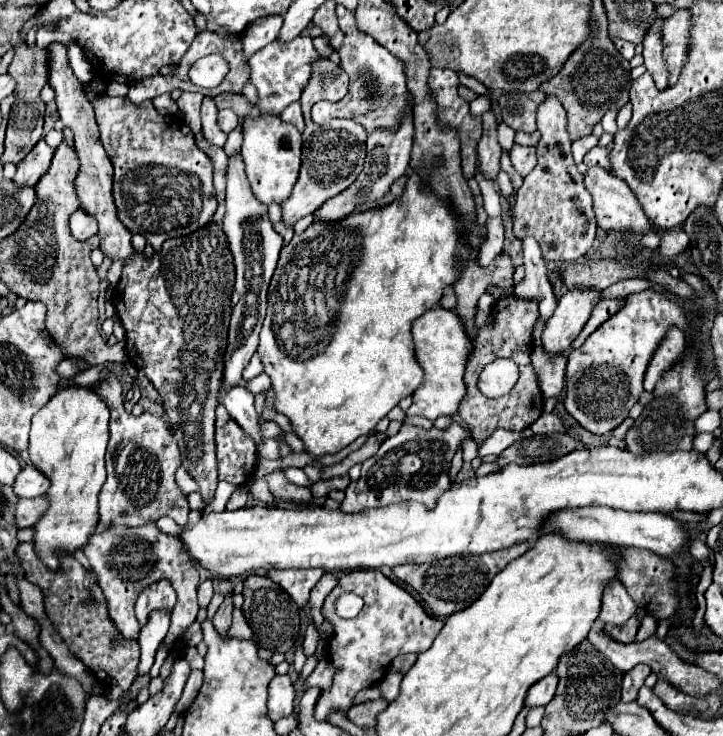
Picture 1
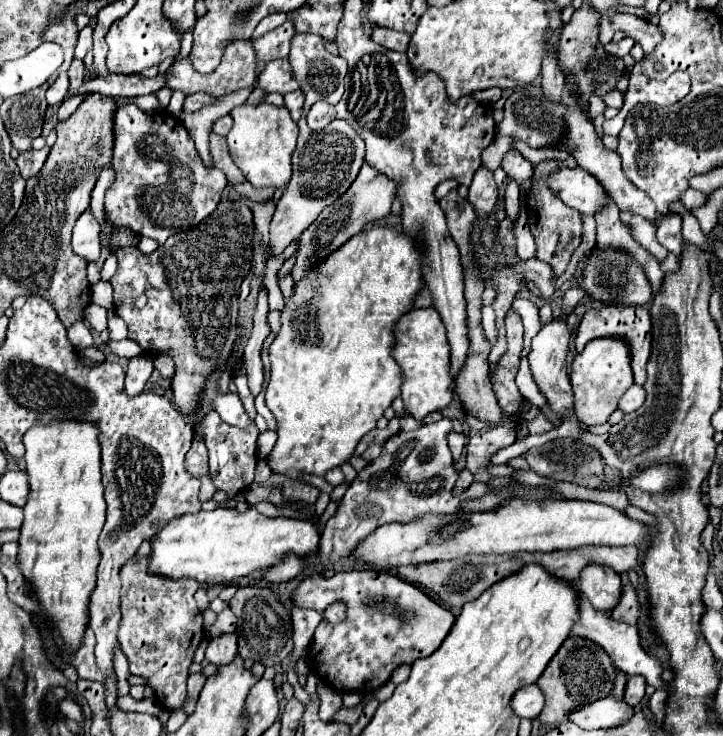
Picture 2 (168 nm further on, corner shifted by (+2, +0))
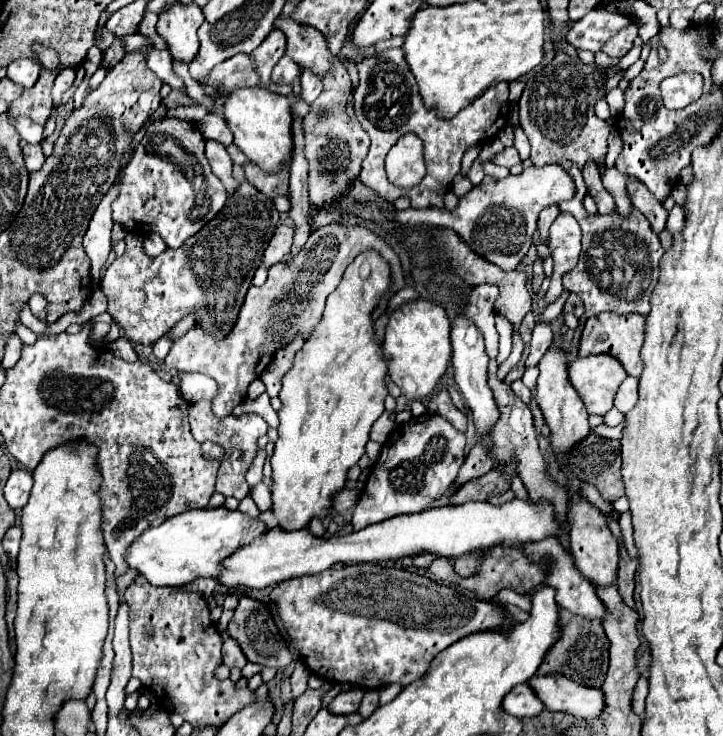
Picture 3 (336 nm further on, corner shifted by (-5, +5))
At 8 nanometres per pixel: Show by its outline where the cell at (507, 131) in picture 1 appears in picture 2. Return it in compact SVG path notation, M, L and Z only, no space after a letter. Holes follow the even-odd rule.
M516 181L508 183L504 203L506 203L506 217L510 221L516 221L520 217L520 189L518 189Z

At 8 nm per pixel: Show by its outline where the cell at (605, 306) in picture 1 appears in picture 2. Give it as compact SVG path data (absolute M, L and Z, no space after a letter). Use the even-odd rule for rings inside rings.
M594 305L590 307L580 325L578 325L578 333L576 333L576 351L582 353L584 347L598 337L614 337L614 339L622 339L628 349L630 349L630 359L632 359L632 373L634 373L634 383L642 385L646 379L646 363L648 363L648 355L650 355L650 347L652 347L652 321L648 319L648 307L600 307Z

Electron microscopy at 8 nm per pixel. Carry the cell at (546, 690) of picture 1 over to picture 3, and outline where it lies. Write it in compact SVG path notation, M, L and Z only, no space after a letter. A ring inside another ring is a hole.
M517 684L505 698L503 698L503 710L511 716L525 718L525 716L537 716L543 710L541 698L531 690L531 686Z

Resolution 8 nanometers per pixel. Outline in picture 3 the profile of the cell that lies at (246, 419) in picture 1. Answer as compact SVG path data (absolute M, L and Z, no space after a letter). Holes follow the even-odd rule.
M183 374L181 394L187 402L213 400L217 394L217 384L209 376L203 376L203 374Z

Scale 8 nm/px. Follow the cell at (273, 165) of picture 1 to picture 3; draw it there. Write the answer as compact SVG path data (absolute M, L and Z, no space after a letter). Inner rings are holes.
M237 88L227 96L223 114L235 136L235 144L253 164L257 164L269 174L291 166L289 162L293 154L293 116L289 110L287 96L273 94L265 88Z

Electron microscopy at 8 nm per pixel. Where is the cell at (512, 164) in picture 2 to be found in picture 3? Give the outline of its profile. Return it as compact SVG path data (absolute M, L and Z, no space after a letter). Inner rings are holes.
M511 146L511 148L505 148L501 154L497 154L497 156L493 158L493 162L499 164L499 166L511 168L511 166L515 166L515 164L521 164L521 158L519 158L519 152L515 150L515 146Z

